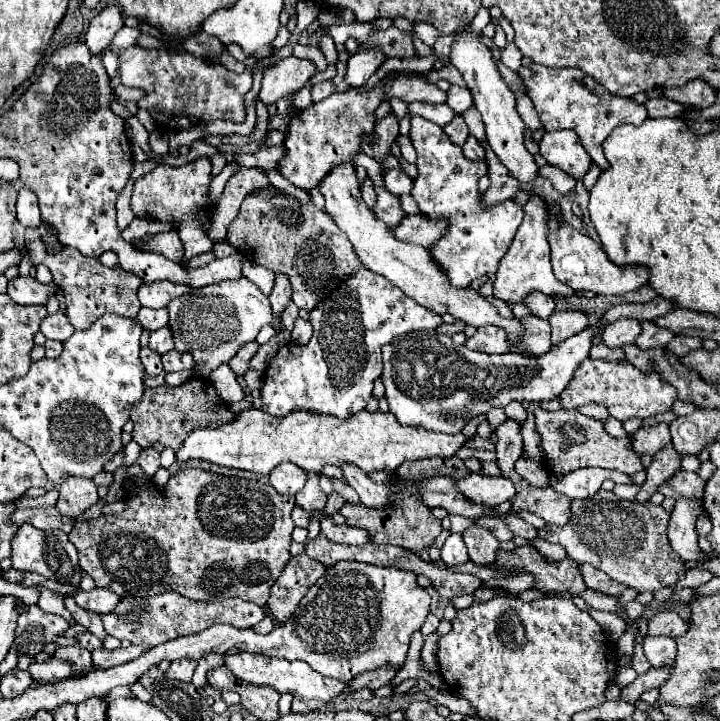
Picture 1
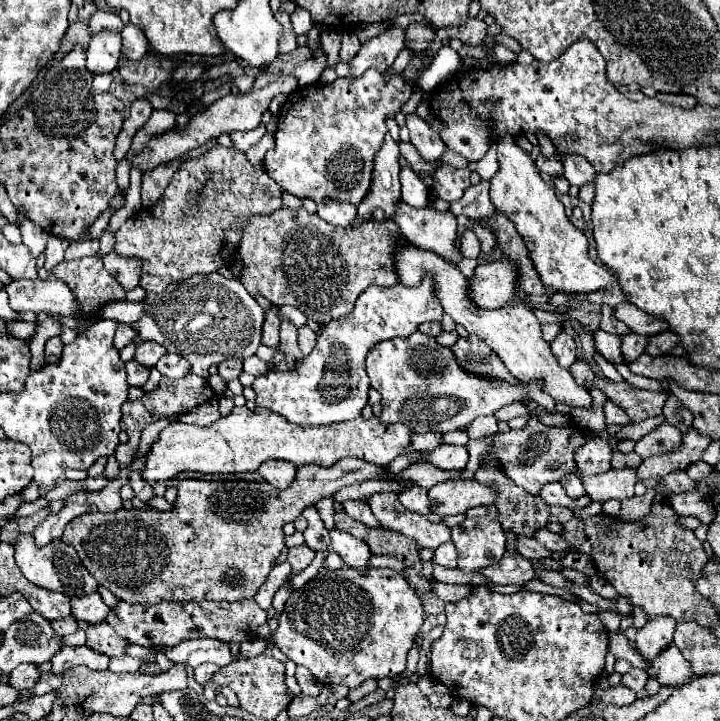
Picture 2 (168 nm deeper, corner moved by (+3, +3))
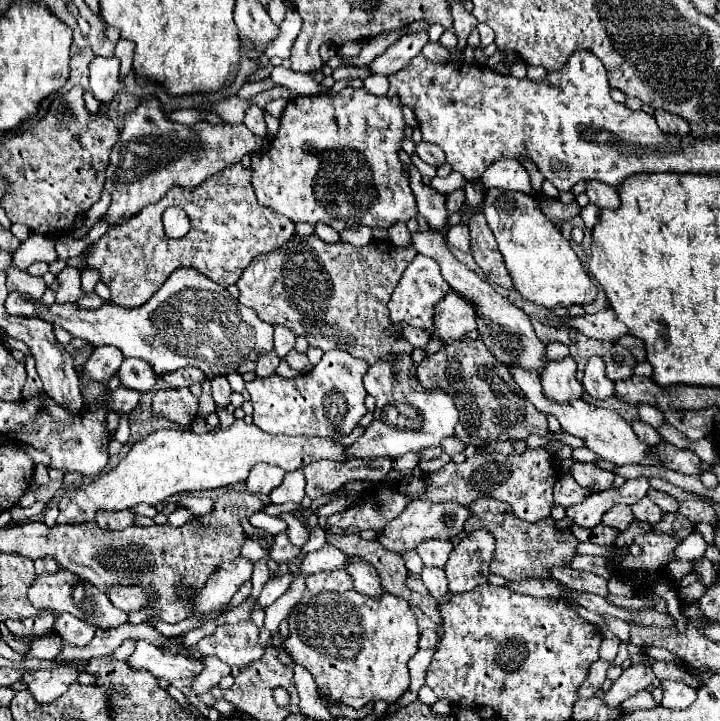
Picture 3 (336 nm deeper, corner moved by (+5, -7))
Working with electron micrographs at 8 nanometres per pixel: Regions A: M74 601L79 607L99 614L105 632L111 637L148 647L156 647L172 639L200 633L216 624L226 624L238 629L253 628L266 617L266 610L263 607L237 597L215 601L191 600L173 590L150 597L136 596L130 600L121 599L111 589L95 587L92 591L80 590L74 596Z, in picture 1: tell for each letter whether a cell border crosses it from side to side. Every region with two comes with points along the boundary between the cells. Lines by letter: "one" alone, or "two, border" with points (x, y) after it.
A: two, border (121, 599), (111, 611), (102, 612), (99, 615)

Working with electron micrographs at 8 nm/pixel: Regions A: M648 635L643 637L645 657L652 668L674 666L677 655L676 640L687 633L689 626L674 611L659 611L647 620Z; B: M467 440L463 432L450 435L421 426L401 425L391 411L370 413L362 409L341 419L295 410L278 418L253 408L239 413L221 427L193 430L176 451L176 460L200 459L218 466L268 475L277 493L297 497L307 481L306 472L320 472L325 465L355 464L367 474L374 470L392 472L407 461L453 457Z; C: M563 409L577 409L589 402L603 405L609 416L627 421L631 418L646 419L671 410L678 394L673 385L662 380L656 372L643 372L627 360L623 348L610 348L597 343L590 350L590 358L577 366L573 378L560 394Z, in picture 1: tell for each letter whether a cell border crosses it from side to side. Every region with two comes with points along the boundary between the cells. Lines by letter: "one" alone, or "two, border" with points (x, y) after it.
A: two, border (648, 635), (666, 635), (675, 640)
B: two, border (306, 471), (293, 462), (285, 461), (281, 462), (269, 475)
C: two, border (589, 358), (607, 359), (625, 358)

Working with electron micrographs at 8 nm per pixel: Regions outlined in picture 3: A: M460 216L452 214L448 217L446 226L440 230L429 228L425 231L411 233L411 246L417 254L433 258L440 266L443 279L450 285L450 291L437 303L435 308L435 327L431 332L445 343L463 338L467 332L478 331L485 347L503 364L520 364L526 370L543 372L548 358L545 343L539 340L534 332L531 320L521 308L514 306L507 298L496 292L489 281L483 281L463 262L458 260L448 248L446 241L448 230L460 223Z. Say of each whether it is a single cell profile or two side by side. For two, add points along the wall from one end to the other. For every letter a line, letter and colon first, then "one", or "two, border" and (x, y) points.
A: two, border (450, 289), (457, 291), (473, 303), (477, 314), (477, 328)

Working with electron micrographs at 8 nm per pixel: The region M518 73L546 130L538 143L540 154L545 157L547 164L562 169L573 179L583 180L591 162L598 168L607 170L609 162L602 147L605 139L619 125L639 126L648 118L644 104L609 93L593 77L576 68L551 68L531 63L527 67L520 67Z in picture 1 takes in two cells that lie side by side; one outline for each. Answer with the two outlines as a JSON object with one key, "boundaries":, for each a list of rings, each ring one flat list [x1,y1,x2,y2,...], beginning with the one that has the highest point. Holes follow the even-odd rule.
{"boundaries":[[[531,63,520,67,518,71,523,79,529,98,537,110,538,117,546,132,570,130,578,135,578,140,584,145,590,160,602,170,609,168,609,162,604,155,603,142,613,129,619,125,639,126,648,118,648,112,643,104,637,104,634,99,613,95,595,81,593,77,572,67,551,68,545,65]],[[545,132,538,144,540,154,545,157,547,164,562,169,573,179,583,180,592,160,575,132]]]}

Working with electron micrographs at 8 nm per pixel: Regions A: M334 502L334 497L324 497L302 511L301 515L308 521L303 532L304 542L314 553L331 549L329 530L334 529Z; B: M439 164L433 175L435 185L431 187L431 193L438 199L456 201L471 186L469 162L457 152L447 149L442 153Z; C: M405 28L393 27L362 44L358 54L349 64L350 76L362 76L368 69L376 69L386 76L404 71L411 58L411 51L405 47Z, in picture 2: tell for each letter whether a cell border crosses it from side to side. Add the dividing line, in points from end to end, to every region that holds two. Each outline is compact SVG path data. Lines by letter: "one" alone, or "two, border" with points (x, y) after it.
A: two, border (313, 506), (323, 526), (328, 531)
B: two, border (440, 165), (446, 164), (451, 167), (466, 168)
C: two, border (405, 48), (395, 57), (393, 64), (382, 72)

